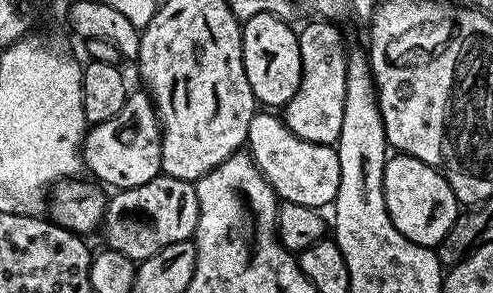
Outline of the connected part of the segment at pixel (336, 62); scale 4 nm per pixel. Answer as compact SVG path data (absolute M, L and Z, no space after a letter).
M322 18L298 29L301 50L301 86L297 94L281 109L281 119L297 134L309 142L334 145L341 134L341 118L345 118L345 78L349 44L343 41L338 23Z

